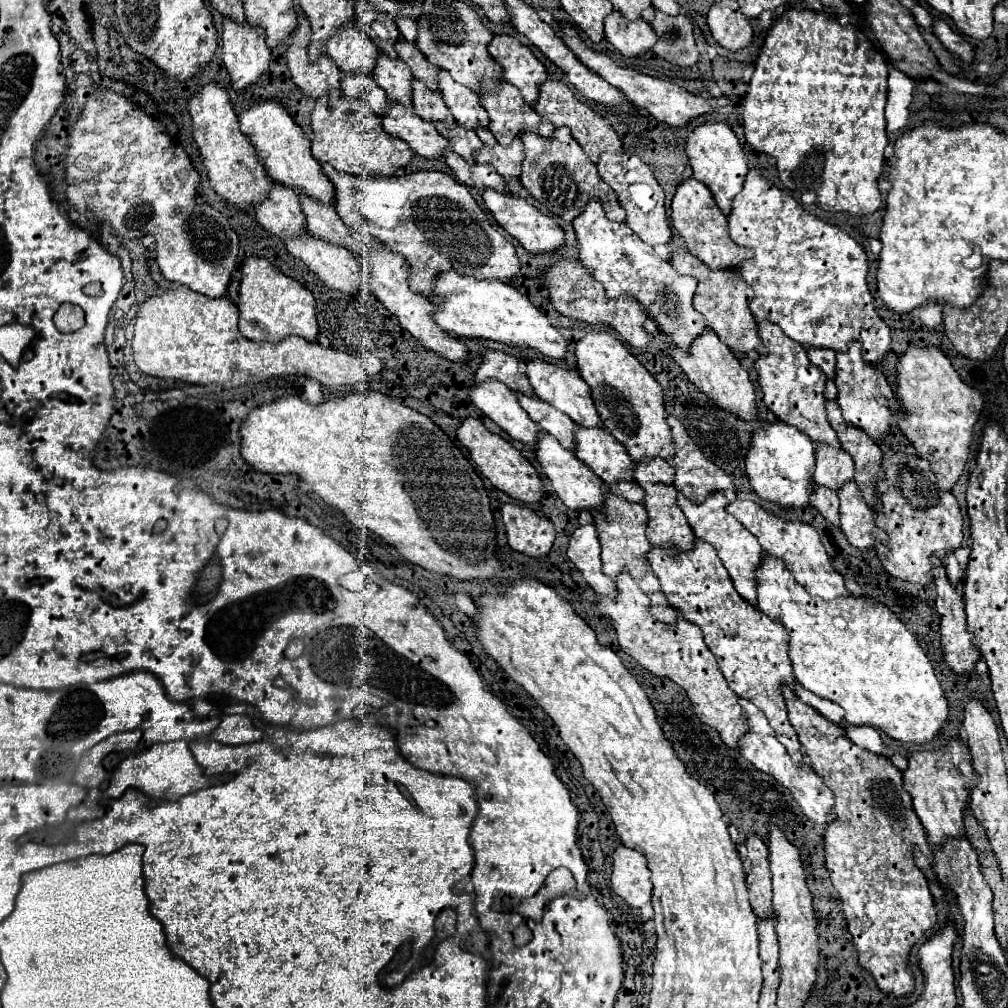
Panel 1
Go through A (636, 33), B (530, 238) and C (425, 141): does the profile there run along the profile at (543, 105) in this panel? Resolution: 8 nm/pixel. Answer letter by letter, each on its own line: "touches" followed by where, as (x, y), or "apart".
A: apart
B: apart
C: apart

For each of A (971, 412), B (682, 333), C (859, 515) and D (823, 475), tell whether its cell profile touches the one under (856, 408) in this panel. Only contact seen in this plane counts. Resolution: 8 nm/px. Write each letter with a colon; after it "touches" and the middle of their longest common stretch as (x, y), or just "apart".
A: touches (898, 407)
B: apart
C: apart
D: apart

